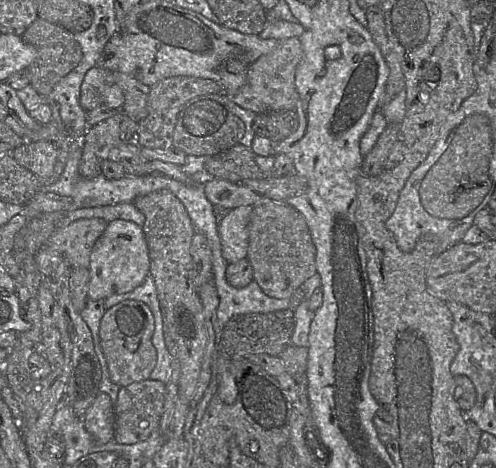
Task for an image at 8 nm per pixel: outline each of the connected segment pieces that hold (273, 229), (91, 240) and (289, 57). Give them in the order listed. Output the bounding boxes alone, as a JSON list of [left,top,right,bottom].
[[247,196,317,298],[47,218,107,269],[225,37,303,114]]

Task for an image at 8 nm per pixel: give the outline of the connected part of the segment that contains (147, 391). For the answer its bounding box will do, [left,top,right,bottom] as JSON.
[114,379,167,444]

